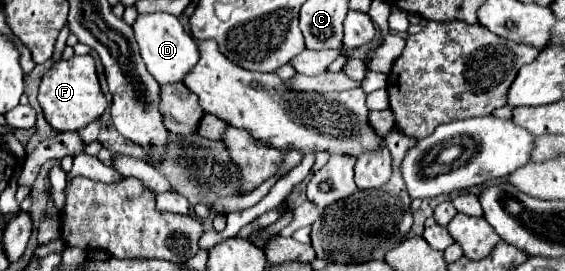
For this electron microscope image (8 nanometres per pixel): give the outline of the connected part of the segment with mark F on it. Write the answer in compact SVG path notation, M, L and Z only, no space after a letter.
M72 56L70 60L60 60L56 62L40 80L40 90L38 90L38 102L44 112L46 122L56 130L80 130L88 126L90 122L98 120L108 102L102 94L98 76L96 76L96 64L92 56Z

